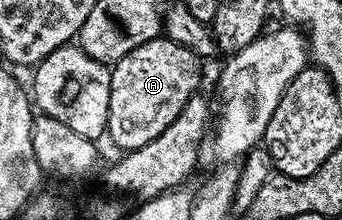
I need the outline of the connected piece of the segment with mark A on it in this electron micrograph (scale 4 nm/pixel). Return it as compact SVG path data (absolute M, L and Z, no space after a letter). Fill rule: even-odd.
M166 37L145 41L125 53L125 57L111 67L106 138L111 138L120 147L118 150L126 153L149 145L153 137L161 137L200 90L199 78L203 71L199 63L200 56L194 51Z

